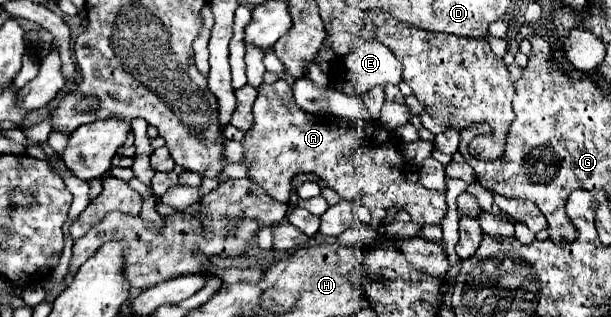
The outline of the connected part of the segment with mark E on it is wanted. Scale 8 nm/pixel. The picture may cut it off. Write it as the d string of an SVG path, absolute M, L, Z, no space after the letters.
M378 40L360 42L344 60L342 60L348 78L356 84L358 92L368 92L374 86L400 84L402 64Z

